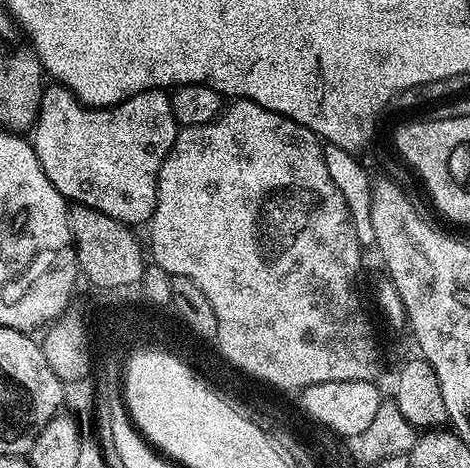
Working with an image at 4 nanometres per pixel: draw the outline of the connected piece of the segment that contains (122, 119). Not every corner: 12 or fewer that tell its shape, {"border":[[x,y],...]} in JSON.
{"border":[[44,86],[33,146],[64,199],[146,224],[166,90],[84,107]]}

